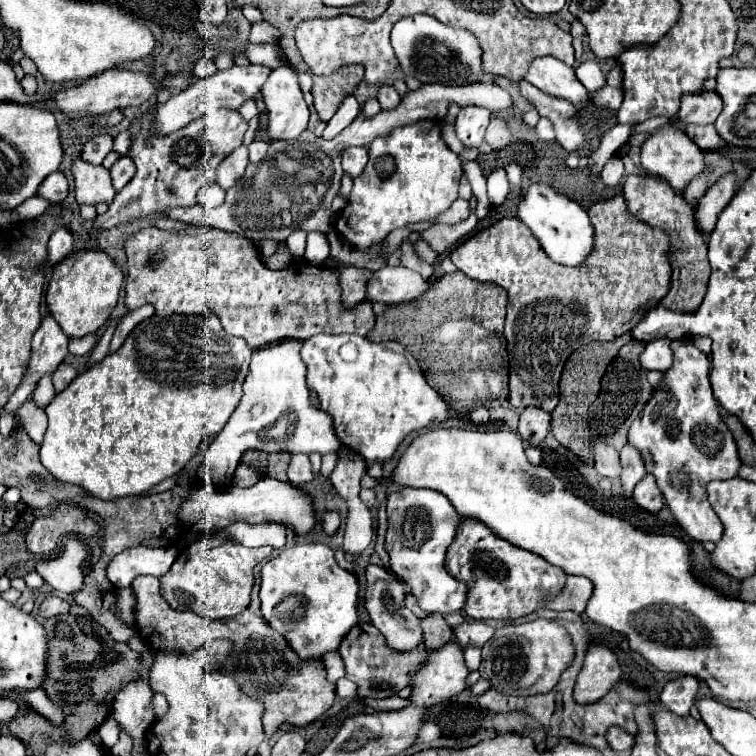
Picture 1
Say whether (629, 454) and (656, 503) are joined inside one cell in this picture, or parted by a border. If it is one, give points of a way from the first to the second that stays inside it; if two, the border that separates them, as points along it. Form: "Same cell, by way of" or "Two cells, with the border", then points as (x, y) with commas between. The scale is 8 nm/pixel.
Two cells, with the border (632, 496), (635, 485), (647, 474)

